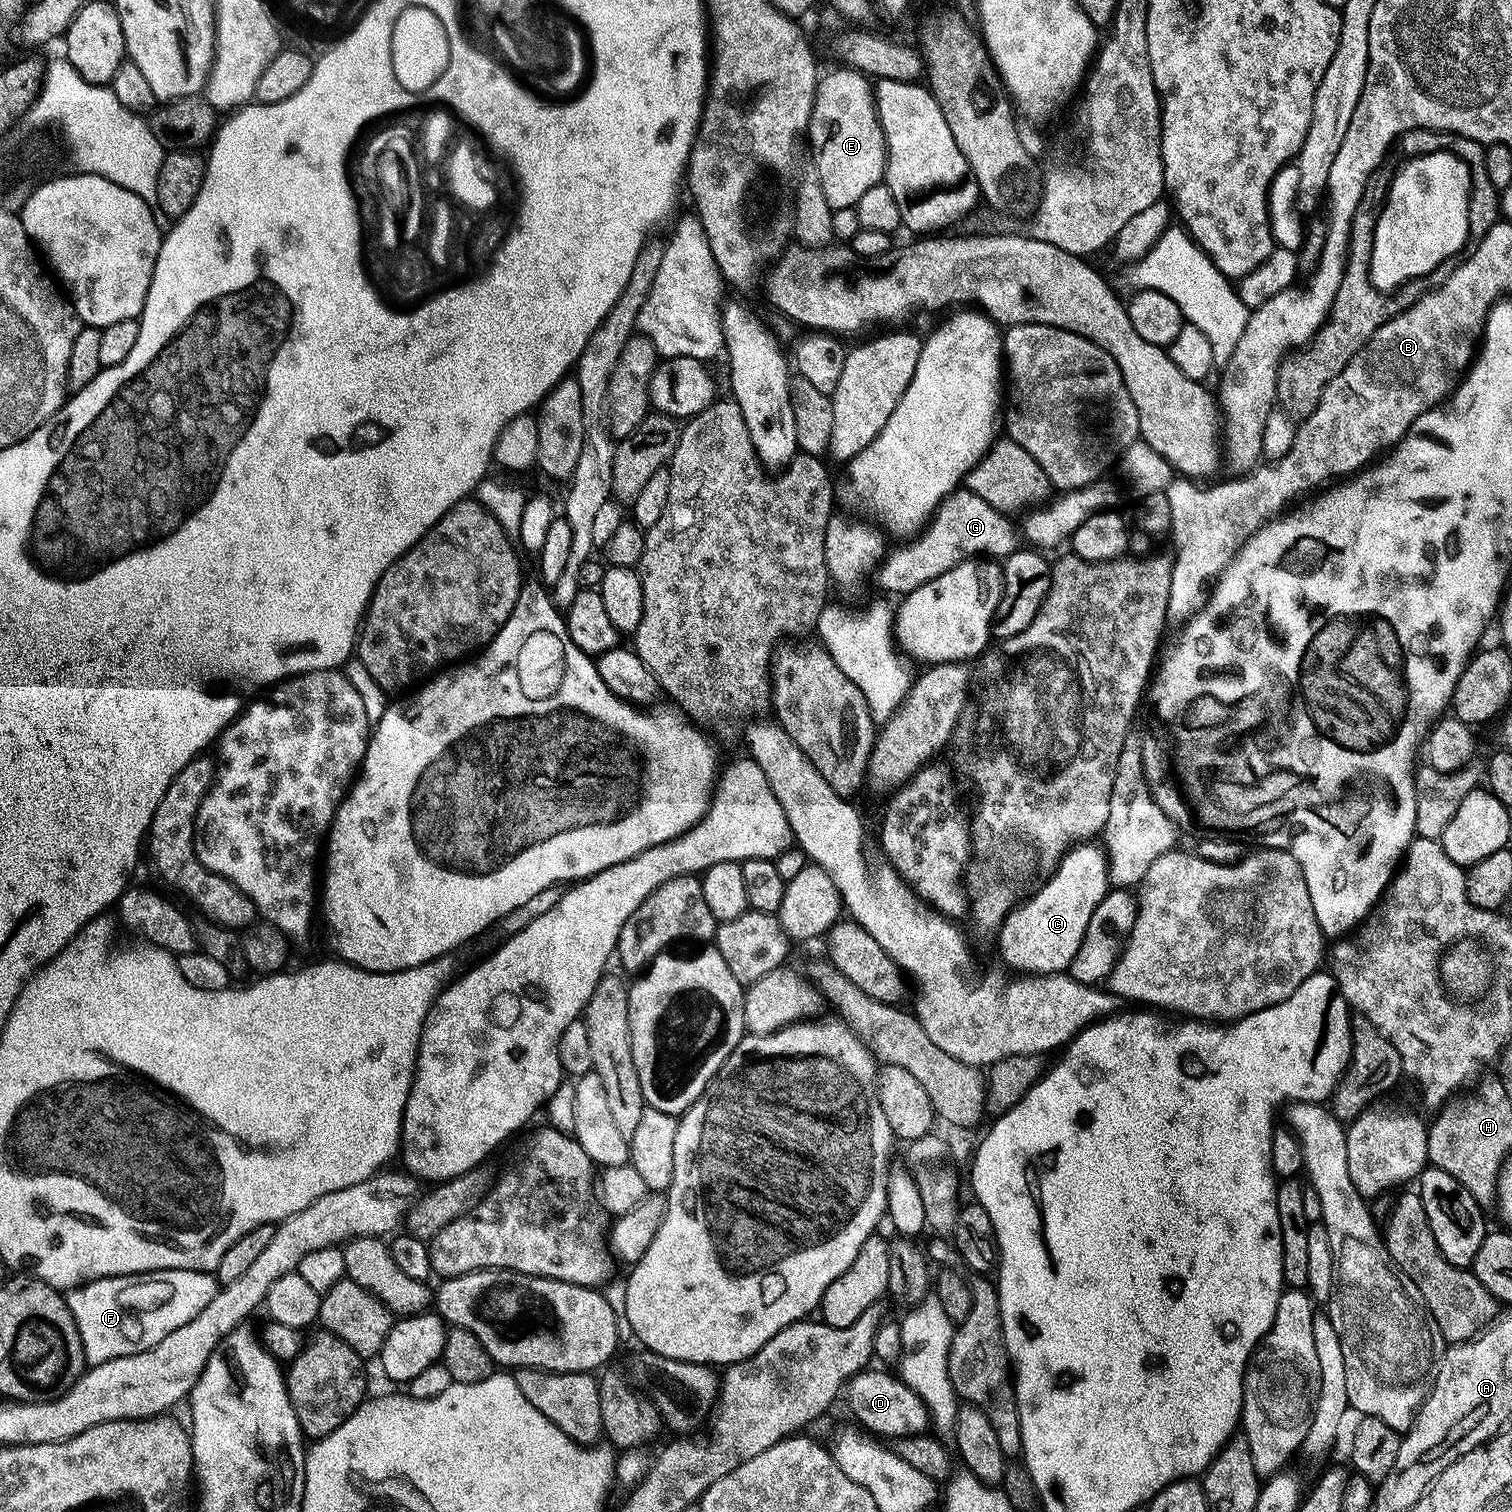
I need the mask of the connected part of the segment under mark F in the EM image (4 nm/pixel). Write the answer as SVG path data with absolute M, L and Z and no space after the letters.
M158 1270L129 1276L104 1276L67 1293L68 1309L78 1326L89 1365L150 1350L190 1318L198 1318L210 1306L218 1290L217 1277L198 1270Z

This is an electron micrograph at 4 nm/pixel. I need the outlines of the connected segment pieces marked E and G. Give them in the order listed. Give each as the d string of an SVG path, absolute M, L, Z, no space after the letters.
M836 66L833 72L819 77L816 85L816 97L812 107L812 117L808 123L807 139L812 139L812 160L816 163L814 174L820 179L826 202L834 208L851 208L870 190L870 186L881 183L884 168L888 164L888 147L884 141L884 127L876 113L874 84L869 77L855 68Z
M957 490L936 509L931 520L919 534L911 537L901 548L885 555L879 569L880 584L888 592L907 594L926 582L946 574L965 558L1007 558L1017 551L1018 528L1005 513L999 512L973 492Z

